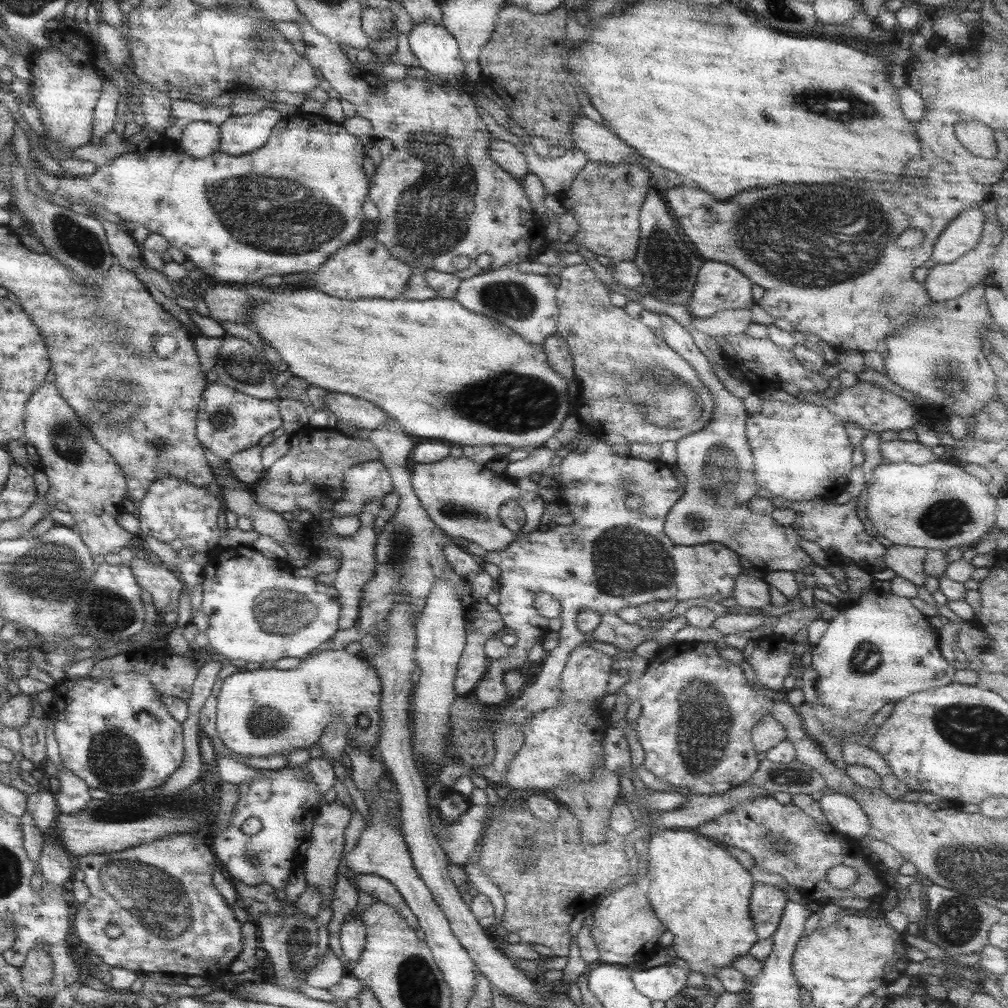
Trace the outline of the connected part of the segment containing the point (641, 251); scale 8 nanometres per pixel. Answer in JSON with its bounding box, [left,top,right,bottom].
[633,187,704,305]

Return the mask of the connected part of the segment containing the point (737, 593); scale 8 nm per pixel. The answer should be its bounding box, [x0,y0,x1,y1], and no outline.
[732,572,771,609]

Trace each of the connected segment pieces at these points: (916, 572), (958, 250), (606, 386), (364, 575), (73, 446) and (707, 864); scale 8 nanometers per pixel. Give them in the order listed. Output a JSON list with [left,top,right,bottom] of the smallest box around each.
[[884,544,927,588],[929,207,985,265],[556,263,715,444],[320,498,383,630],[24,383,134,555],[645,829,759,975]]

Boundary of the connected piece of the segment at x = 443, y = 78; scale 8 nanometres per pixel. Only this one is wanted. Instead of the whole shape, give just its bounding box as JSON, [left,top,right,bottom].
[408,20,465,84]

